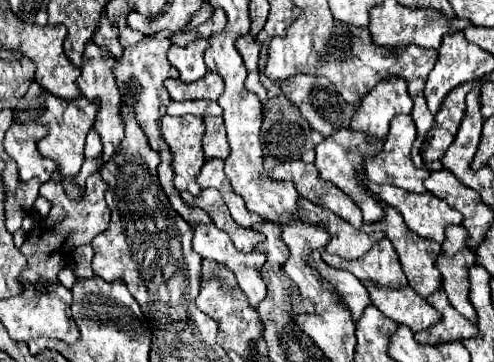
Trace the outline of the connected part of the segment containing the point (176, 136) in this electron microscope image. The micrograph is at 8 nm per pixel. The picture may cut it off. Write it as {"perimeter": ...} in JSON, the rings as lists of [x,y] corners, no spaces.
{"perimeter":[[[169,116],[161,120],[161,134],[173,154],[173,184],[177,190],[189,190],[199,194],[201,188],[195,182],[205,156],[203,156],[203,118],[199,116]]]}

